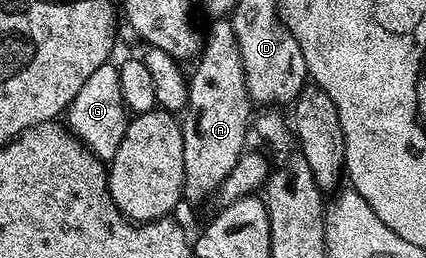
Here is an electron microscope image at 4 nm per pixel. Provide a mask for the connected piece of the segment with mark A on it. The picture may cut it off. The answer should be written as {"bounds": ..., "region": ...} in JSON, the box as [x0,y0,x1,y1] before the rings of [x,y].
{"bounds":[183,17,251,202],"region":[[[228,17],[217,18],[209,26],[200,47],[197,67],[189,79],[189,104],[183,111],[183,168],[185,169],[184,197],[201,202],[212,195],[246,153],[245,137],[251,134],[251,103],[239,44],[235,40],[233,23]]]}

